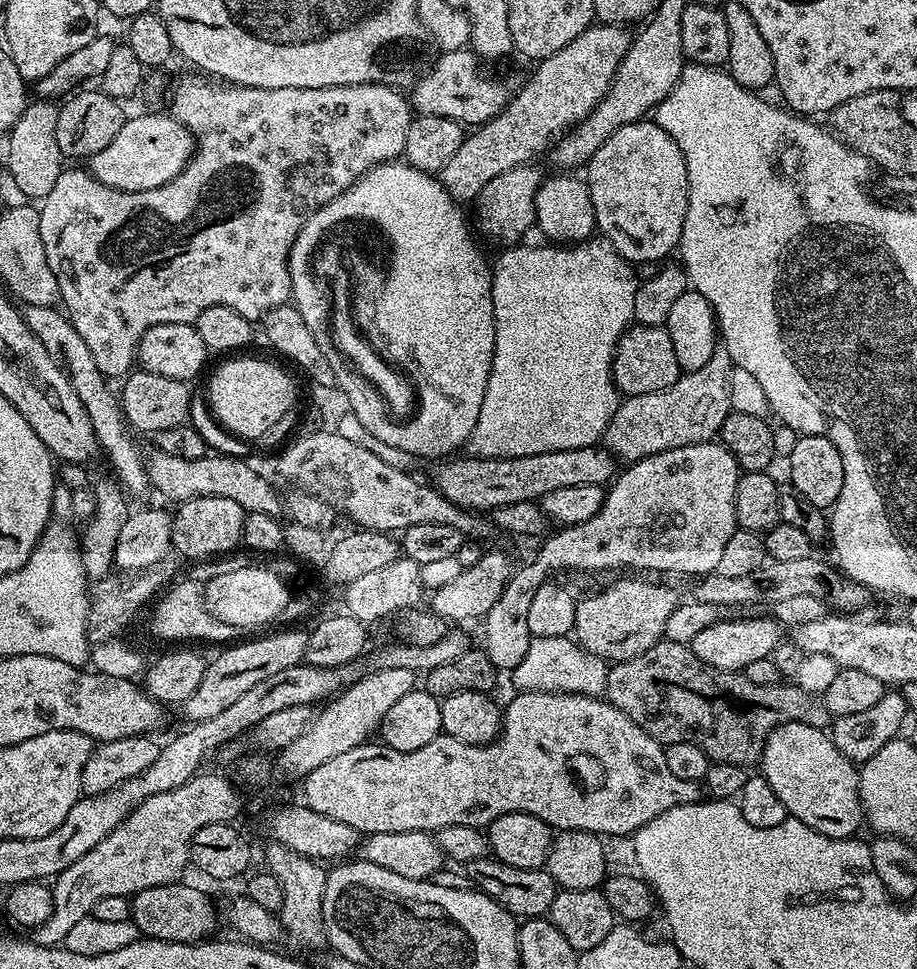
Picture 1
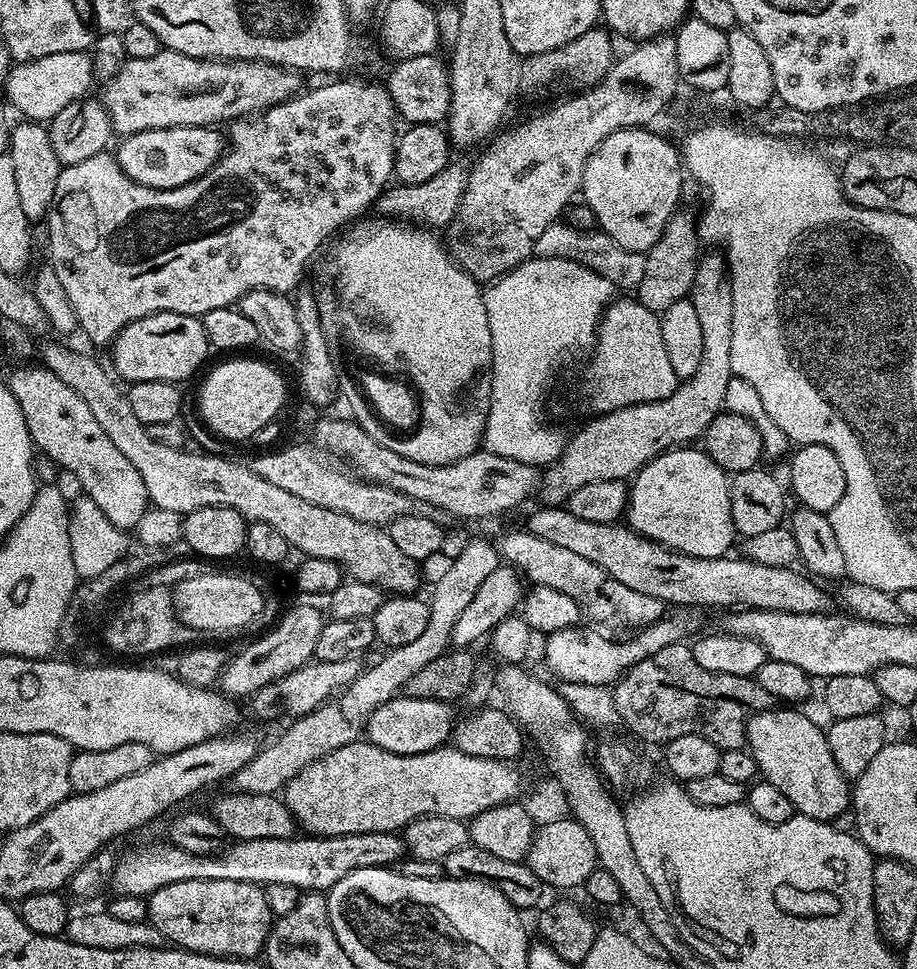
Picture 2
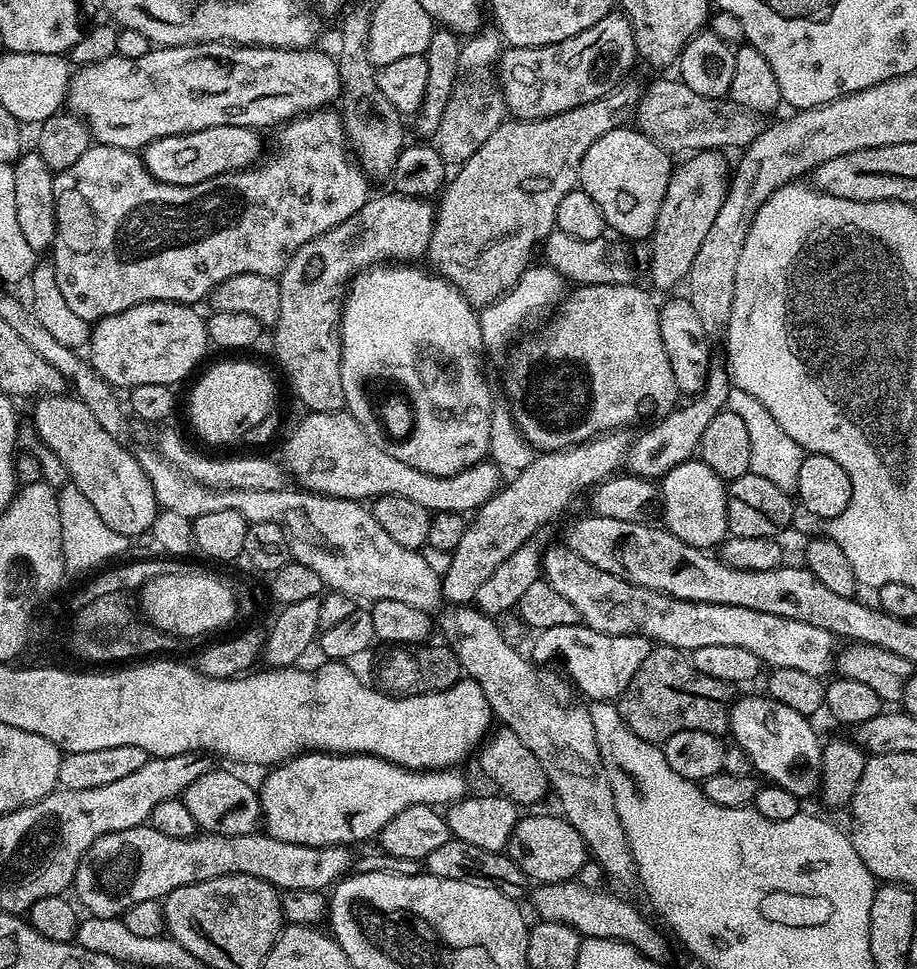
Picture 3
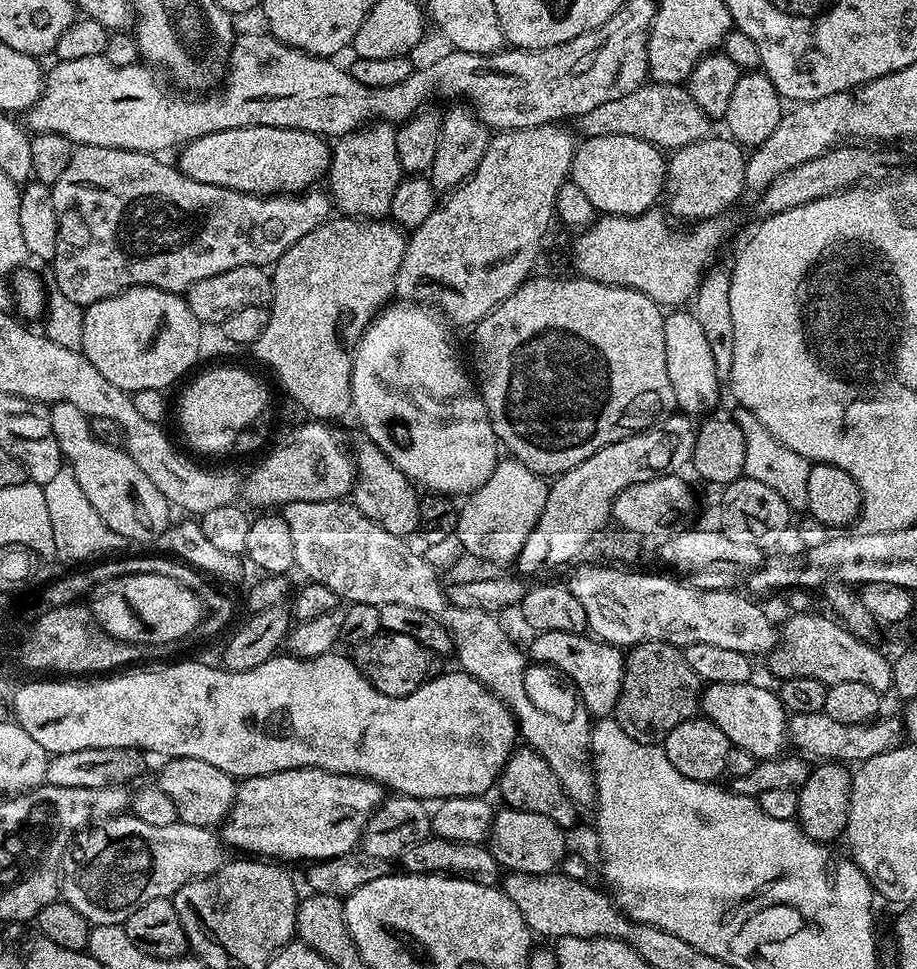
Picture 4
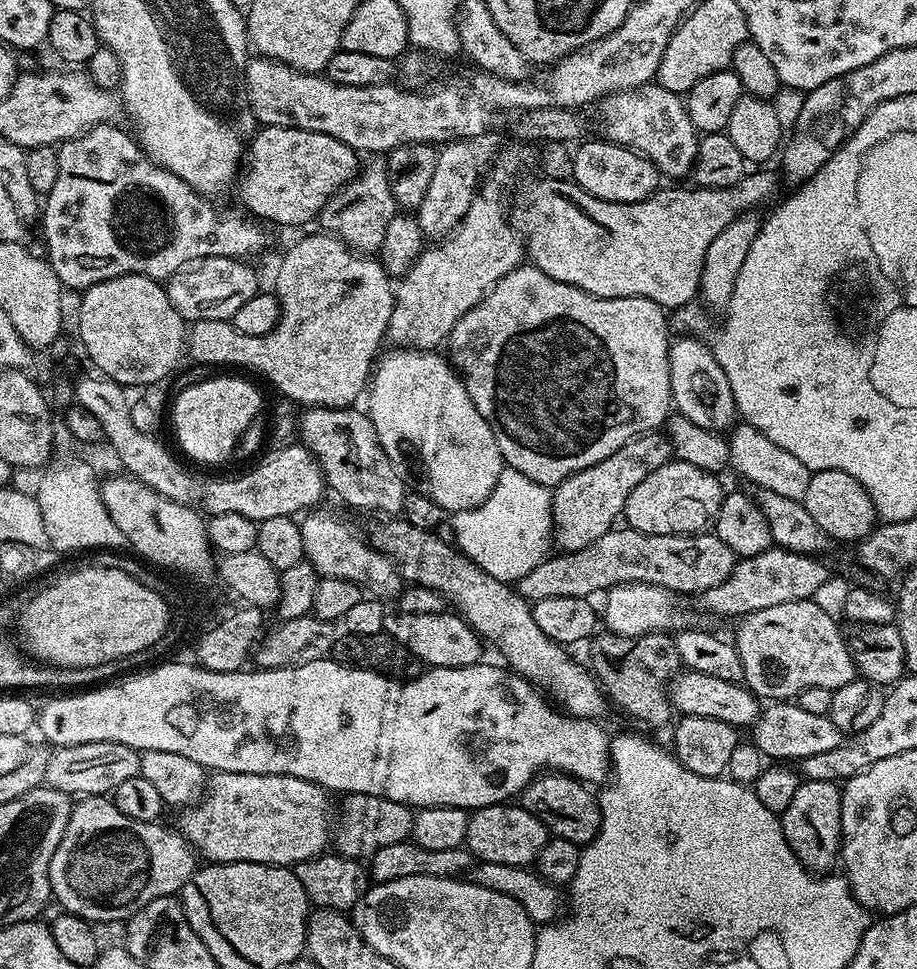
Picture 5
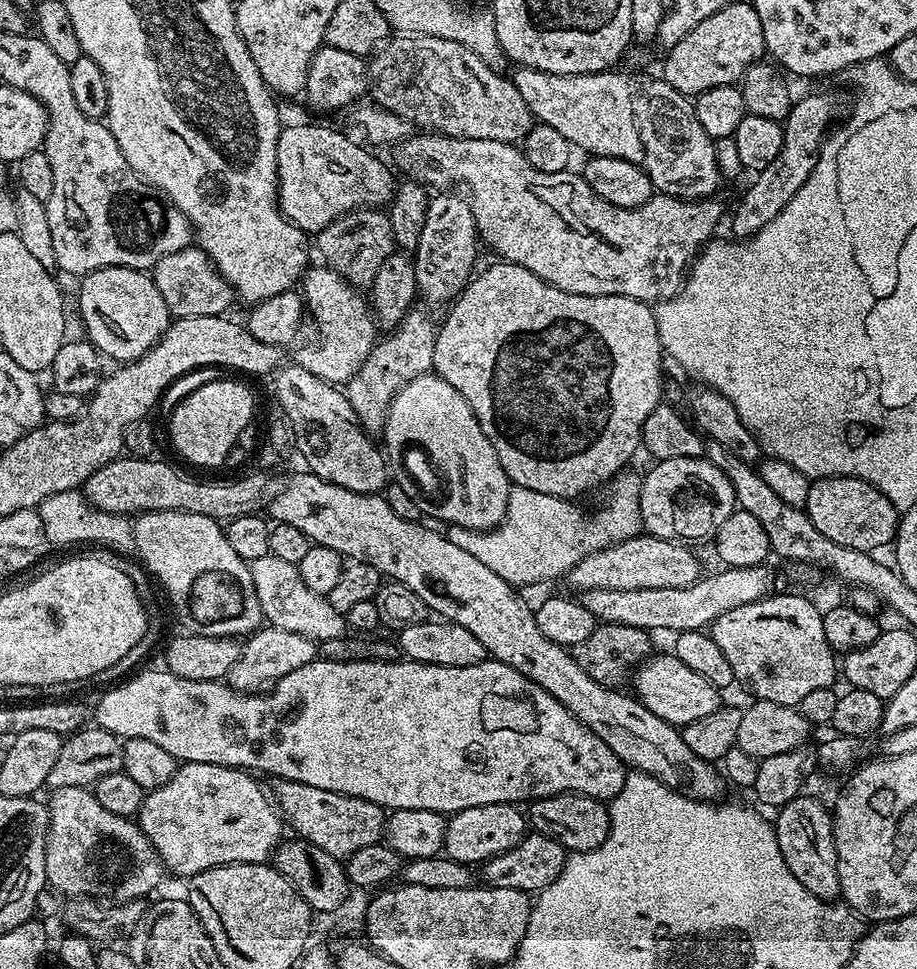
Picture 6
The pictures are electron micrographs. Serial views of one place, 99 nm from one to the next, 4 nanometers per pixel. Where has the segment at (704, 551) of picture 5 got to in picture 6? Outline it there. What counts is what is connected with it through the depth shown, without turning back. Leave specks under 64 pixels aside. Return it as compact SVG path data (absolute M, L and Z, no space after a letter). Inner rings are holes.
M641 534L626 538L609 548L590 554L578 562L566 575L566 582L577 593L586 590L662 590L695 584L702 575L700 560L689 545L657 536Z

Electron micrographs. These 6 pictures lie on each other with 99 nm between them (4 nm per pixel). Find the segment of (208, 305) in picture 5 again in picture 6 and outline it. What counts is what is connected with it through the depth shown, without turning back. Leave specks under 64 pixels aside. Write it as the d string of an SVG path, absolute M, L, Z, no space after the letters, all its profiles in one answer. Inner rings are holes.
M189 246L166 254L153 268L150 275L158 294L166 302L173 317L198 318L199 316L223 316L229 310L234 293L226 278L216 269L216 263L204 253L199 246Z

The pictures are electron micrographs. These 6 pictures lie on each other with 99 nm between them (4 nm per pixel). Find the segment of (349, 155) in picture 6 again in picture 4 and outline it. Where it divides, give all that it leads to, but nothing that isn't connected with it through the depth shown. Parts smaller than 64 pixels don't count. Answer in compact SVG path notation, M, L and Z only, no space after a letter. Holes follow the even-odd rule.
M250 126L231 128L191 140L179 149L178 167L194 182L222 186L255 196L299 194L319 185L328 175L332 148L325 137L293 128Z

